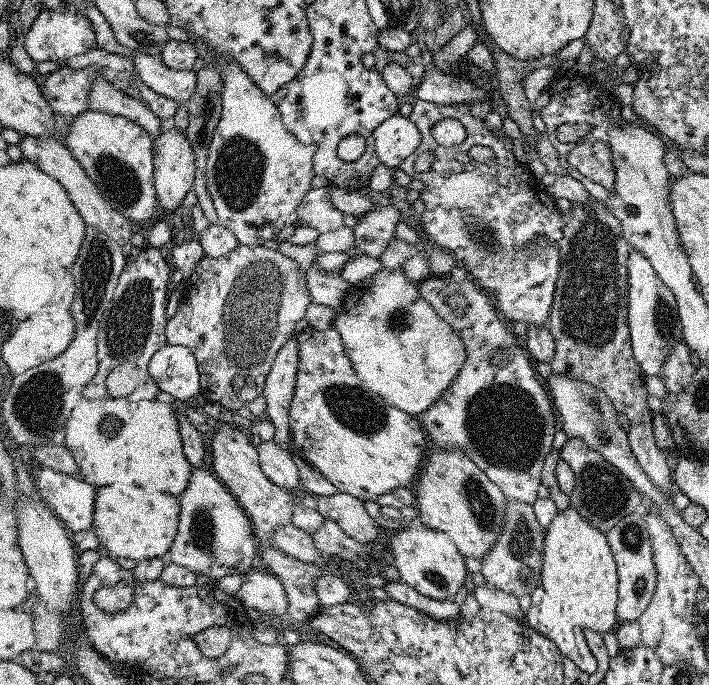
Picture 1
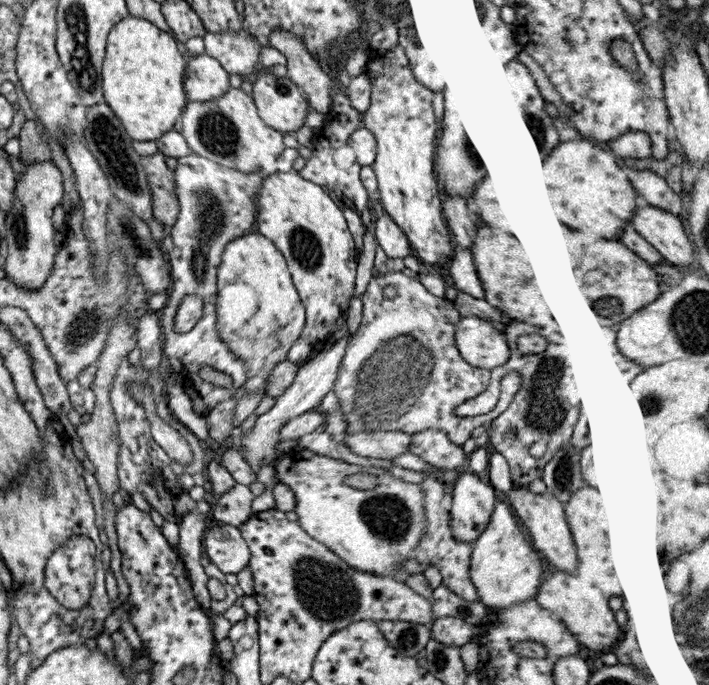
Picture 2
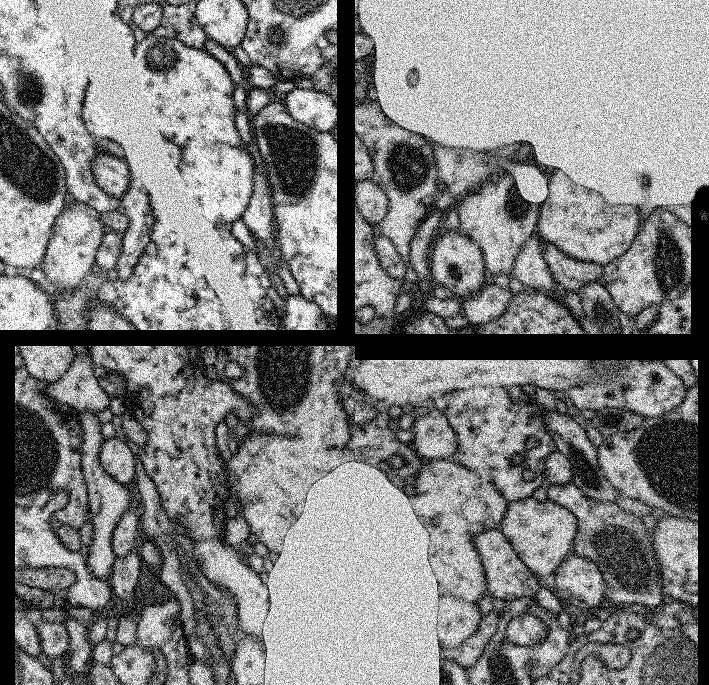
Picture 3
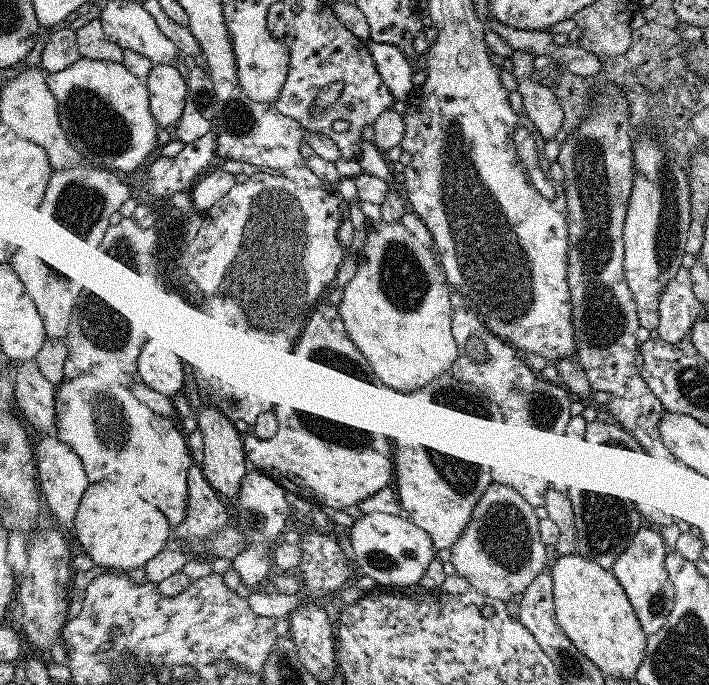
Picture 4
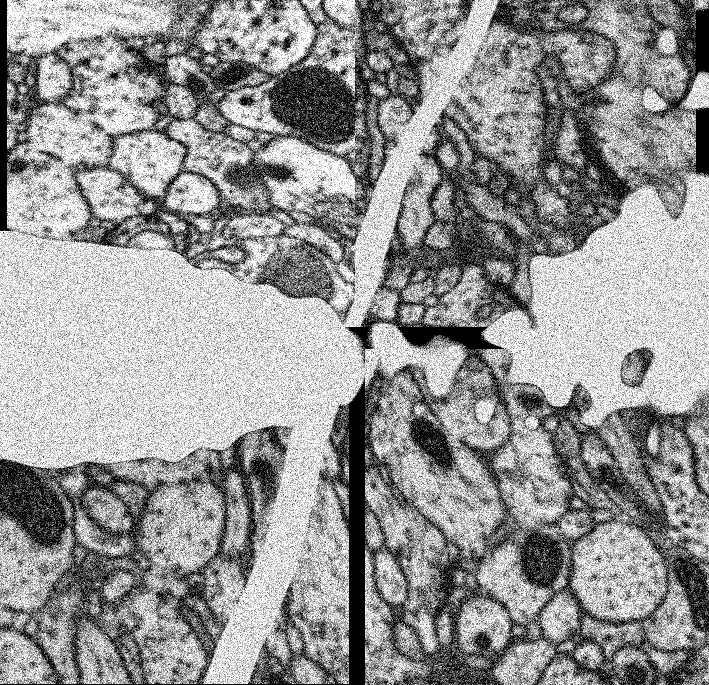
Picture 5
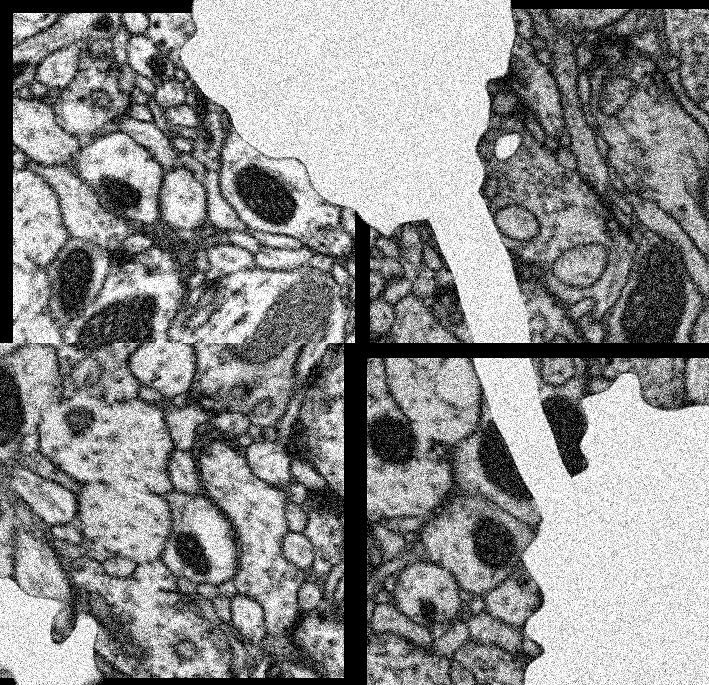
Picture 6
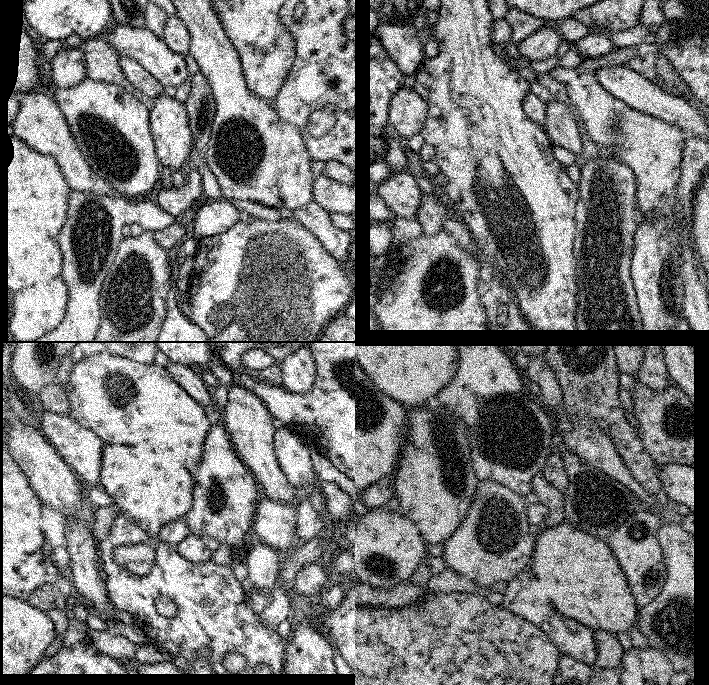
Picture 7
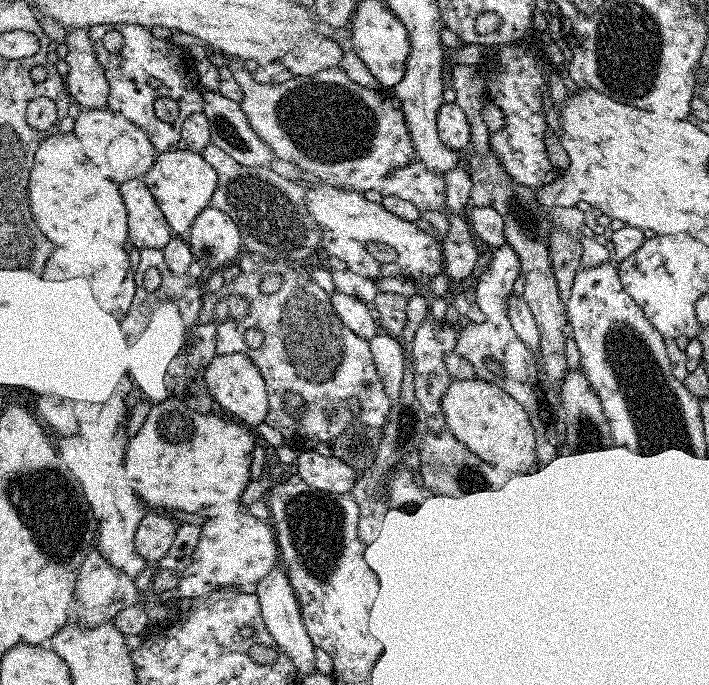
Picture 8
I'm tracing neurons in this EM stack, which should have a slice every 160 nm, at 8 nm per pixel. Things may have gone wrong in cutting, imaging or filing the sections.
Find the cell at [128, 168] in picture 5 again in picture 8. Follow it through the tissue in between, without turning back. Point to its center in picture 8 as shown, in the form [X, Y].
[185, 183]

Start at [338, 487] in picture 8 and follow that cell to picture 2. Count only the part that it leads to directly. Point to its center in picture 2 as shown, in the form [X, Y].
[393, 240]

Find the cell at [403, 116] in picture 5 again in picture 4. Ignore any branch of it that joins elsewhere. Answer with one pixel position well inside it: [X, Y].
[388, 128]

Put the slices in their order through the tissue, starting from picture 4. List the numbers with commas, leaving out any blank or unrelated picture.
4, 7, 1, 6, 2, 5, 3, 8

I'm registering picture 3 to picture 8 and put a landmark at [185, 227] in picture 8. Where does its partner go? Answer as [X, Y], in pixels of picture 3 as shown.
[559, 587]

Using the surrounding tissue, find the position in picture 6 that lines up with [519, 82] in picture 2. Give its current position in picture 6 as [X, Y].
[226, 608]

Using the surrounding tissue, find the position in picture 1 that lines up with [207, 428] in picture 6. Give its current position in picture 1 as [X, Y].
[224, 428]

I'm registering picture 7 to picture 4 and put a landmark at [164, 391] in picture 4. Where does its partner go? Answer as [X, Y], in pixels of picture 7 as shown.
[172, 352]

